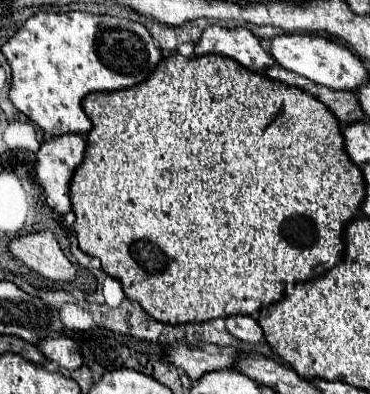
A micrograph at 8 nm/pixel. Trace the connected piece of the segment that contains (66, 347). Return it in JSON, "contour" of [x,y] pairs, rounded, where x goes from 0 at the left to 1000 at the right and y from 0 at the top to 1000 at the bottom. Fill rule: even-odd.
{"contour":[[[127,855],[100,871],[100,886],[127,916],[149,916],[159,931],[208,937],[224,926],[224,906],[208,876],[186,855]]]}

